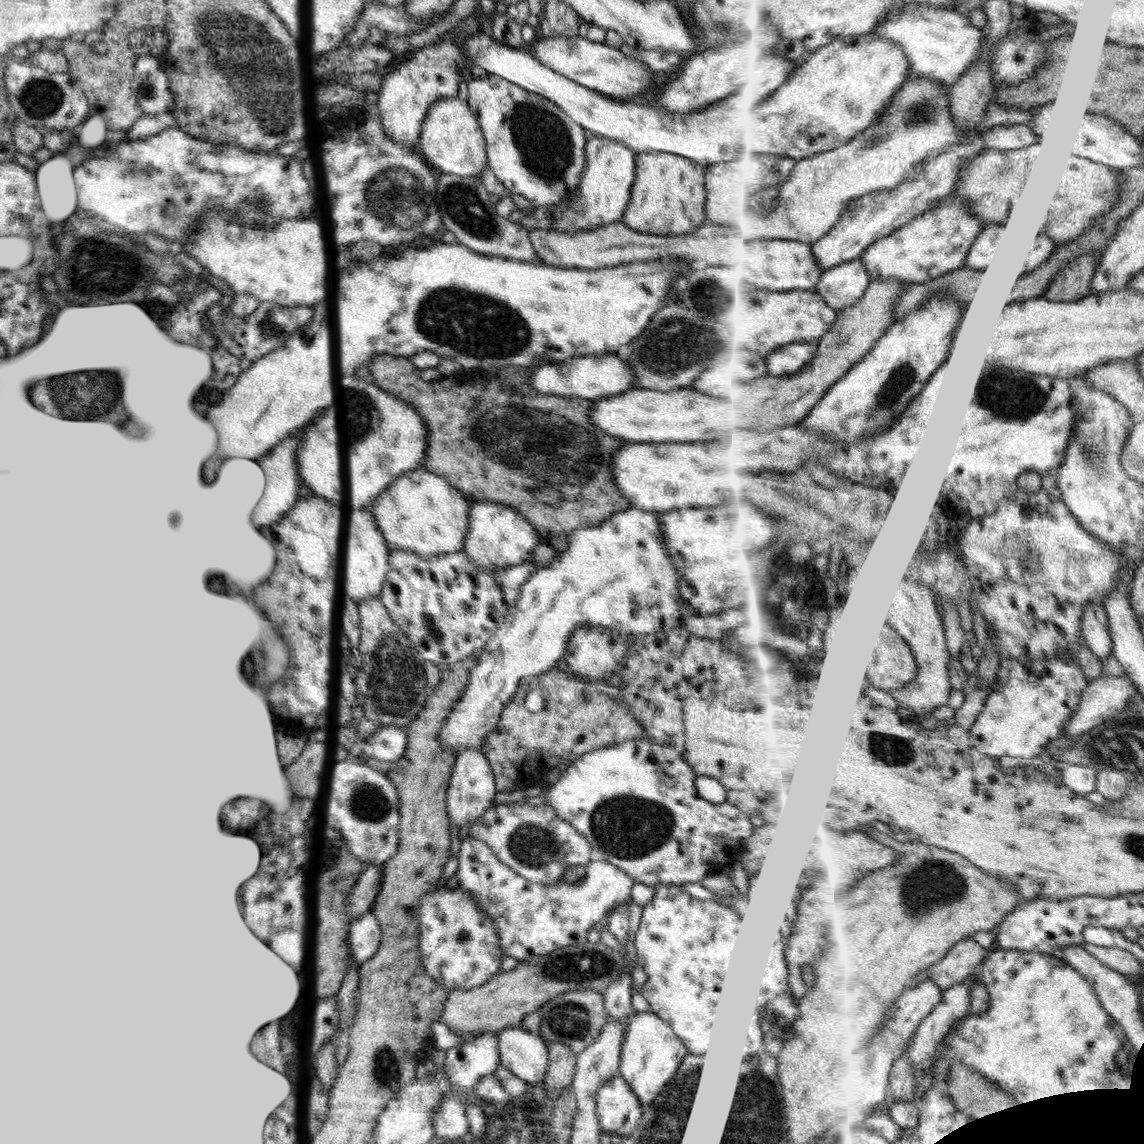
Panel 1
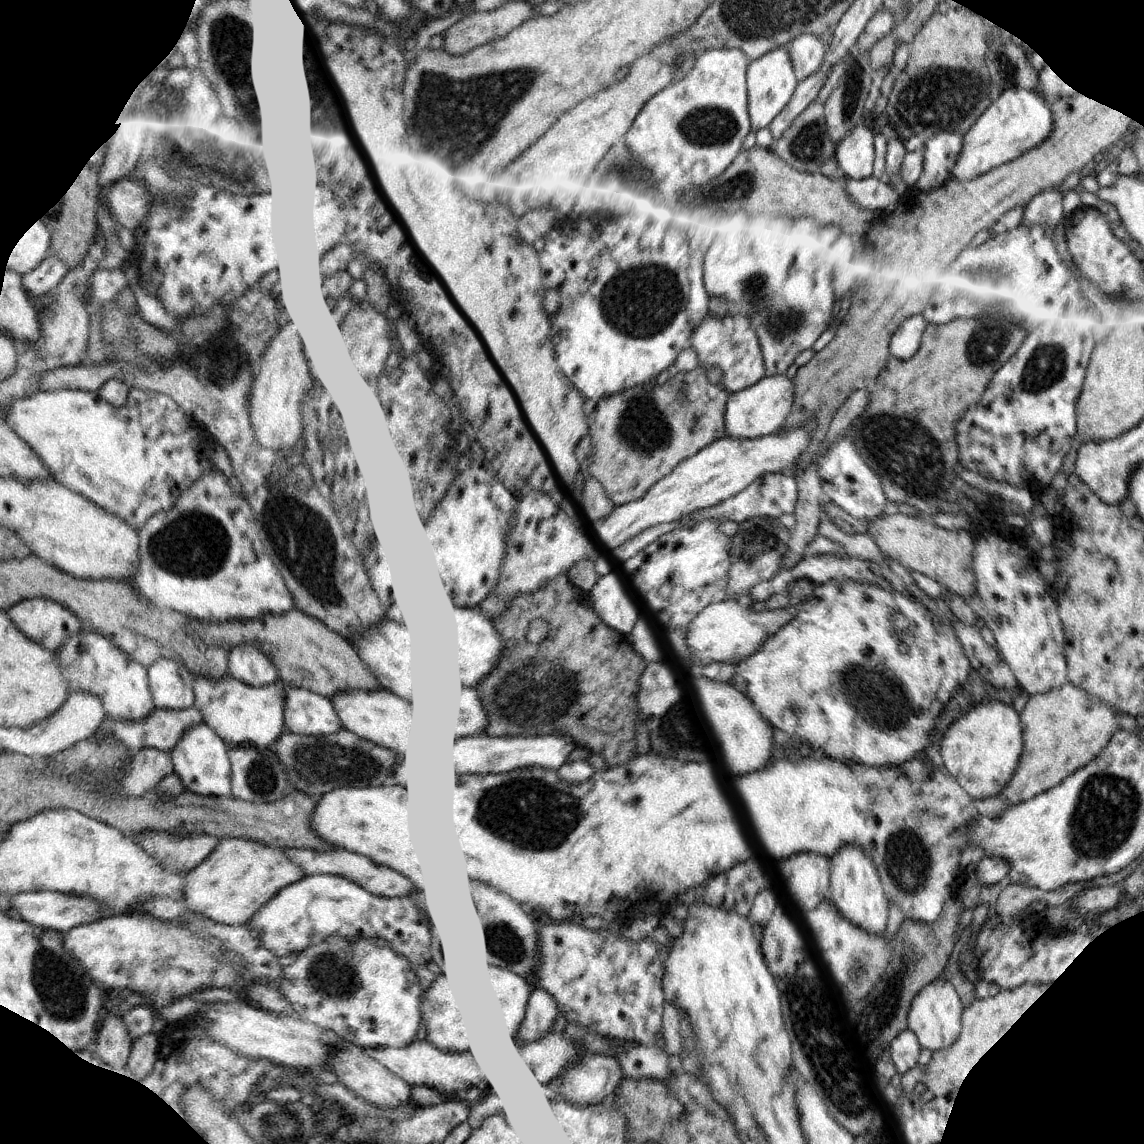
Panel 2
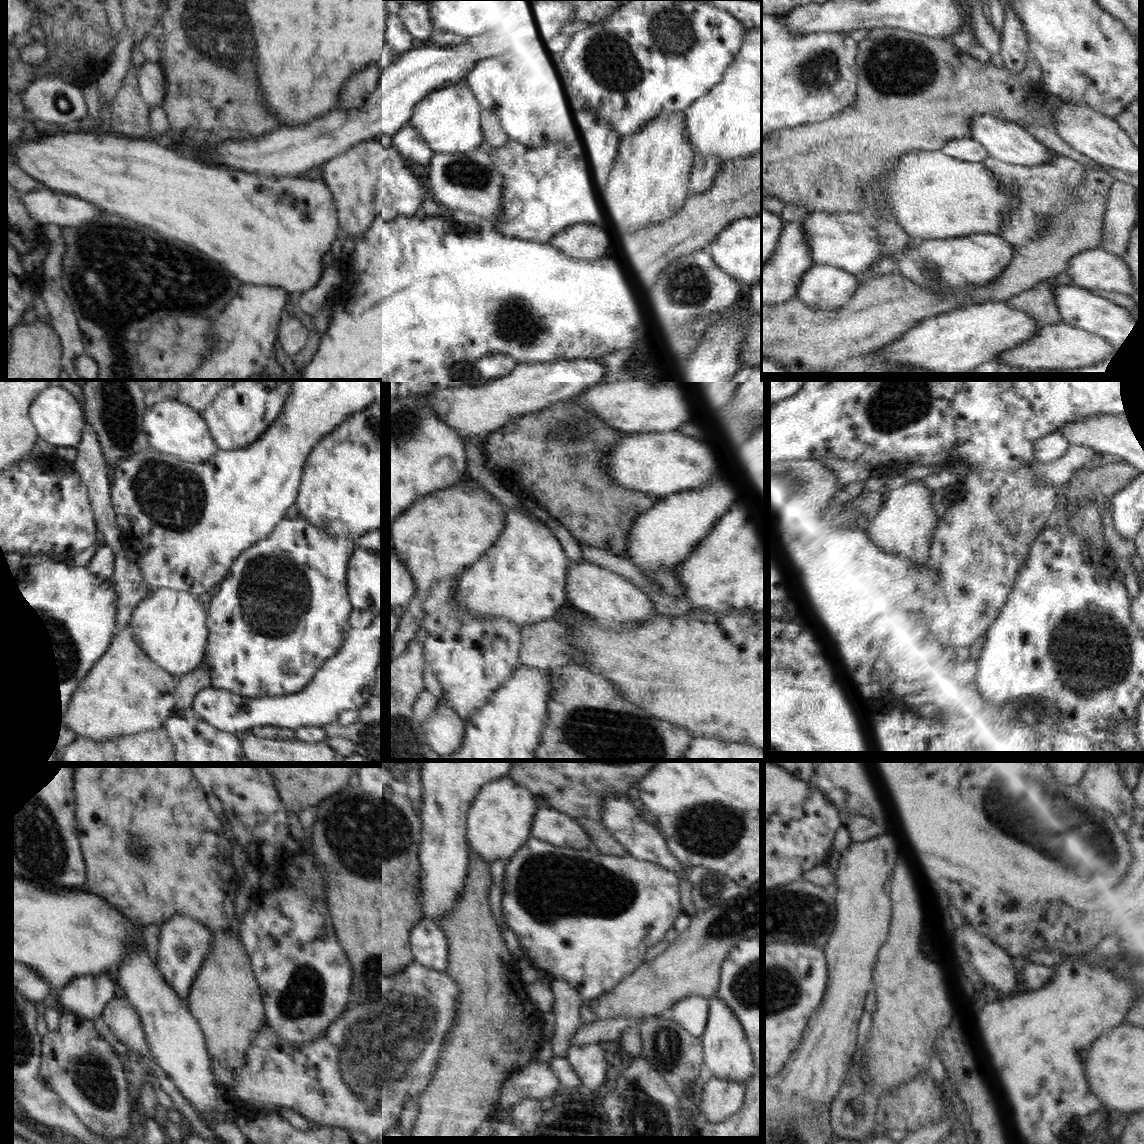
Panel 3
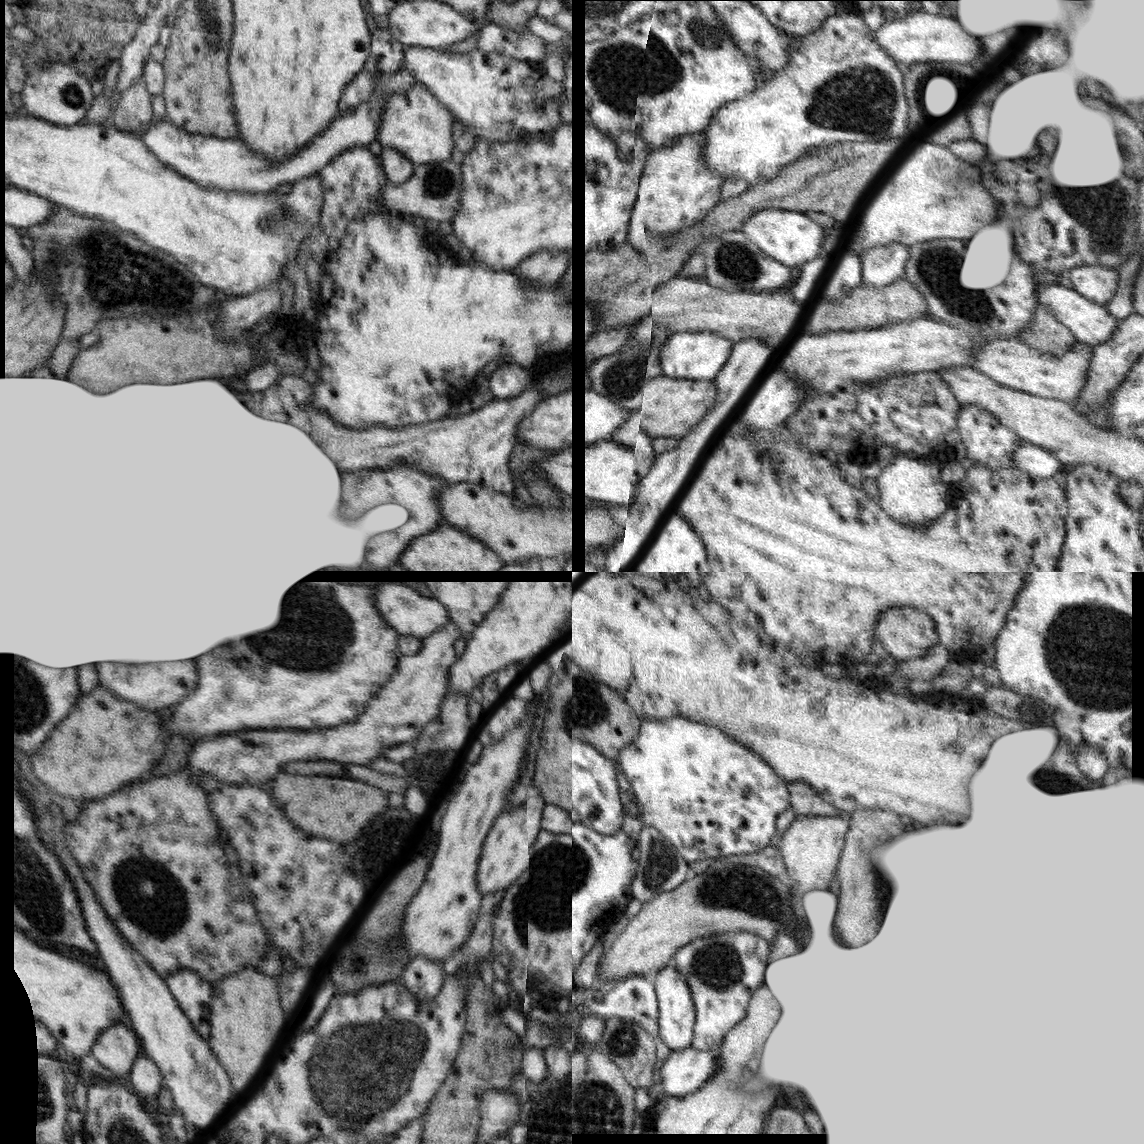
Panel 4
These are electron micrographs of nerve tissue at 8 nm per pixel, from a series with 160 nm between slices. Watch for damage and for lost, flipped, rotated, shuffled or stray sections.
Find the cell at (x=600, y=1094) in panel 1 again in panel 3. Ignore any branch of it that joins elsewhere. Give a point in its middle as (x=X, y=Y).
(x=721, y=1099)

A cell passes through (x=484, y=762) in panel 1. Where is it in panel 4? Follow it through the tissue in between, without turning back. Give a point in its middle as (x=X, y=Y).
(x=512, y=845)

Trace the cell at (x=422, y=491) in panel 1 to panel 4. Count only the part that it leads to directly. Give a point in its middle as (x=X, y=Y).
(x=454, y=566)

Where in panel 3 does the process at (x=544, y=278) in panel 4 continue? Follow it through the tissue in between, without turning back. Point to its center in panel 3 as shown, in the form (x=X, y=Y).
(x=585, y=242)

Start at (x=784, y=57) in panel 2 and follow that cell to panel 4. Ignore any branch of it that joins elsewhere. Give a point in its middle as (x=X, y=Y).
(x=676, y=1009)

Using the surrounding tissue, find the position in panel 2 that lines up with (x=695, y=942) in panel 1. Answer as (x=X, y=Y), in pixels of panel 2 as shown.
(x=674, y=153)

